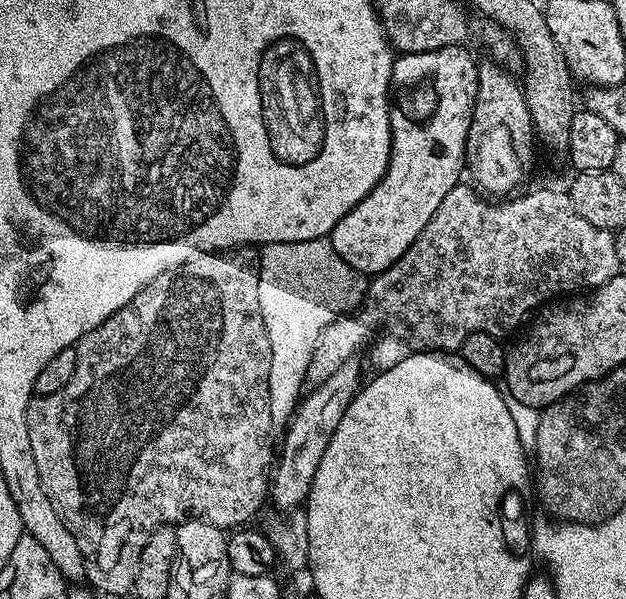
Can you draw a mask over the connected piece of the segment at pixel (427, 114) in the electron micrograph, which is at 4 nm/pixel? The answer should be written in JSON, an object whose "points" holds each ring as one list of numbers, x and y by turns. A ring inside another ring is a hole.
{"points":[[454,46,451,48,440,48,434,52,407,52,398,55,393,61,391,103,389,105,389,125,391,126,389,165,383,174,383,178,379,178,379,182,371,190,371,194,367,194,367,198,363,198,363,202,359,202,351,211,343,214,343,218,339,218,339,222,327,237,329,243,333,245,335,254,339,254,339,258,343,258,343,262,347,262,347,266,351,266,353,271,362,277,372,278,377,273,387,270,399,258,403,258,403,254,411,246,411,242,415,242,415,238,419,238,419,234,423,234,423,226,427,226,427,222,431,222,435,210,439,210,439,202,443,202,443,198,447,198,447,190,451,190,462,179,461,167,464,164,466,167,467,164,467,145,469,142,469,132,472,129,472,114,476,102,477,90,477,67,479,65,477,60,473,61,464,52,465,50,464,47]]}

